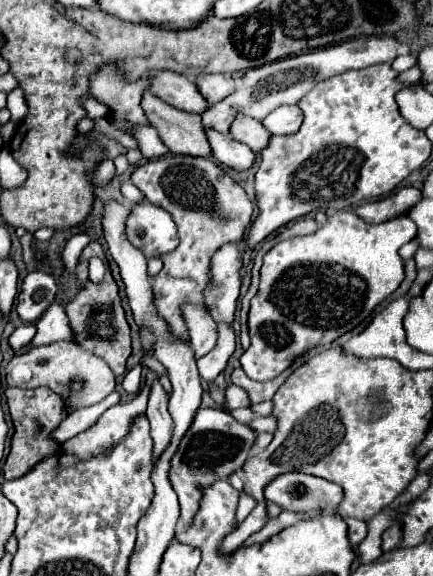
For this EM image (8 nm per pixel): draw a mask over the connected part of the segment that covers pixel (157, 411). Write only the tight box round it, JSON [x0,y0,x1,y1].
[146,380,172,464]

